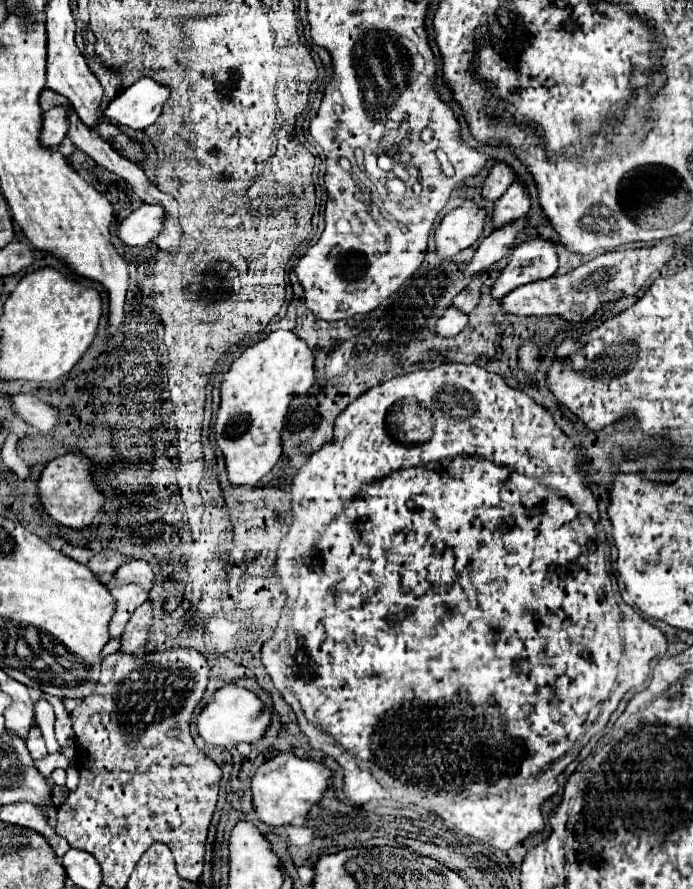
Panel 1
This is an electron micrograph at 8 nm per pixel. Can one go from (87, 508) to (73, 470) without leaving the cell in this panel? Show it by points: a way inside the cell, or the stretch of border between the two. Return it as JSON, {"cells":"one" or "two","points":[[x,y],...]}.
{"cells":"one","points":[[87,488]]}

